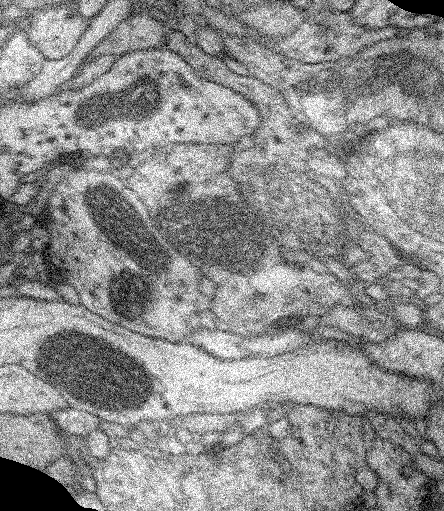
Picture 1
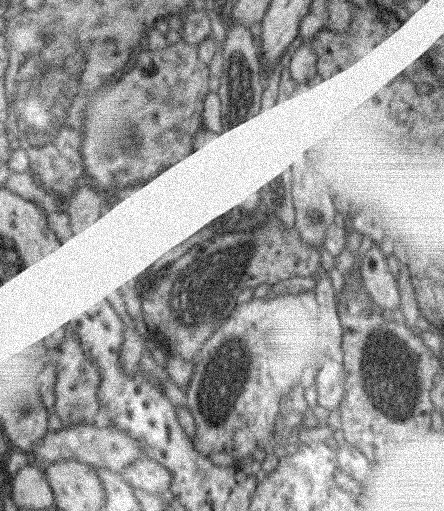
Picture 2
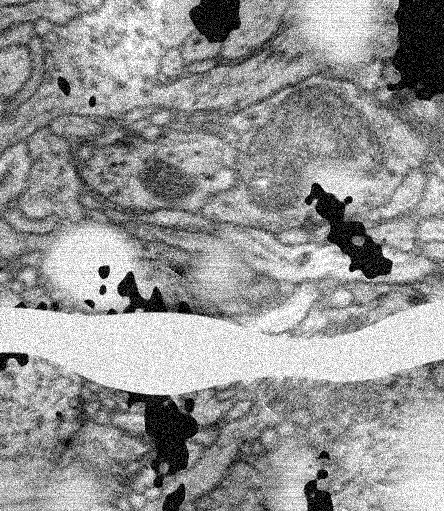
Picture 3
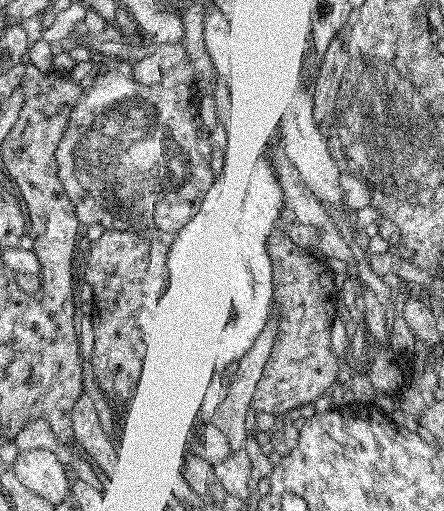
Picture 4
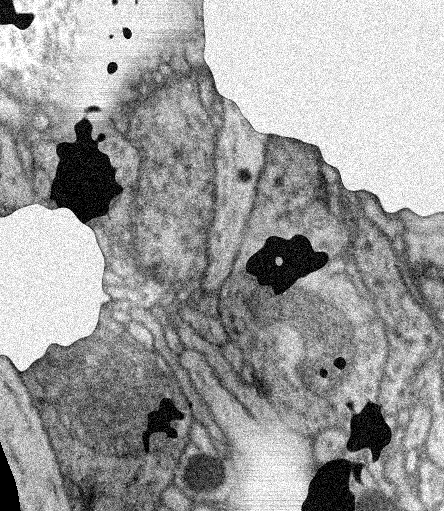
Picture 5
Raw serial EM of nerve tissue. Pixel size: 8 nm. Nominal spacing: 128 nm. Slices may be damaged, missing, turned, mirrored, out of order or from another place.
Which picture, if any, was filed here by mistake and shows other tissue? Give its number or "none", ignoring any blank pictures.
none

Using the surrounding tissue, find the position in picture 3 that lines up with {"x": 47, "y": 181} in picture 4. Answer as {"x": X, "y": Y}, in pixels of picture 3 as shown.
{"x": 284, "y": 67}

